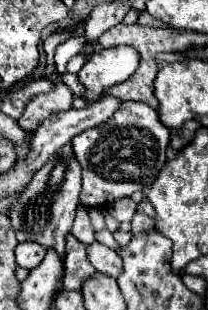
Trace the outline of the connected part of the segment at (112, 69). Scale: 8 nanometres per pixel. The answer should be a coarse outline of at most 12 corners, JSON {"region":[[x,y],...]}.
{"region":[[135,48],[93,54],[79,70],[93,104],[139,66]]}

